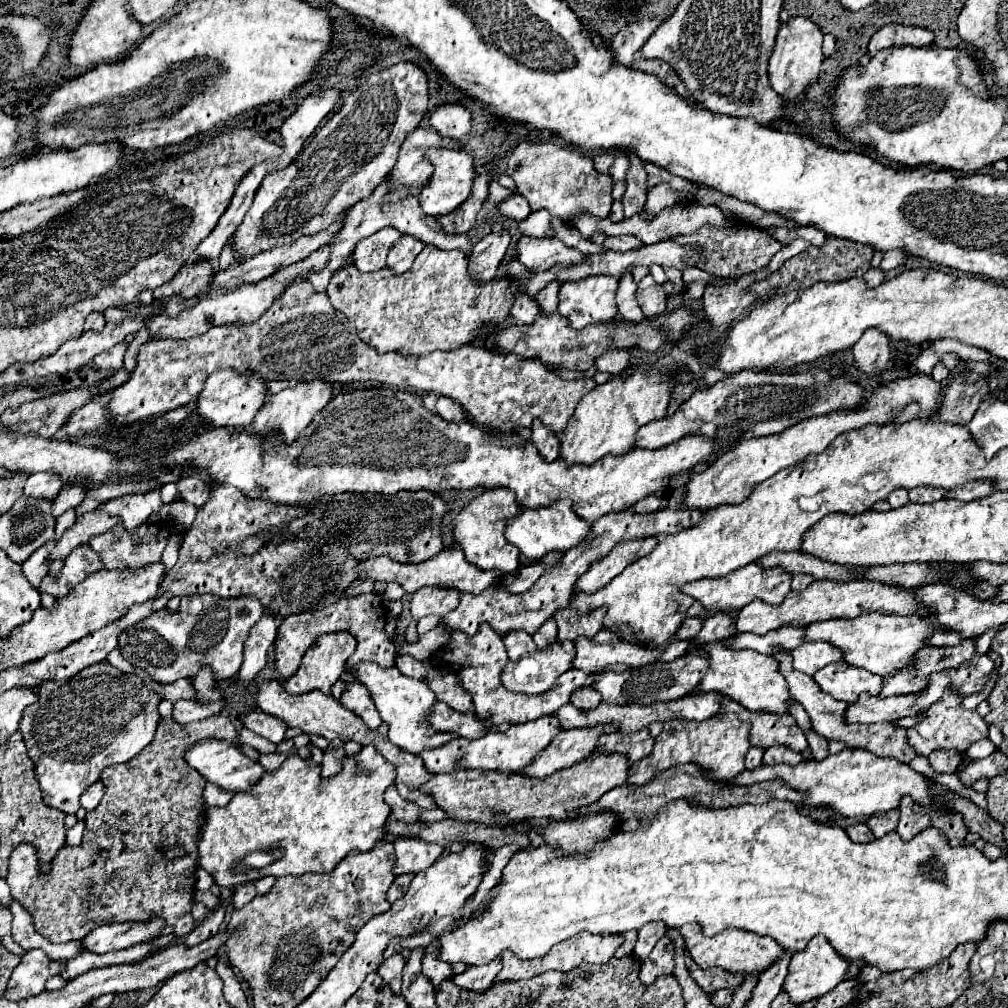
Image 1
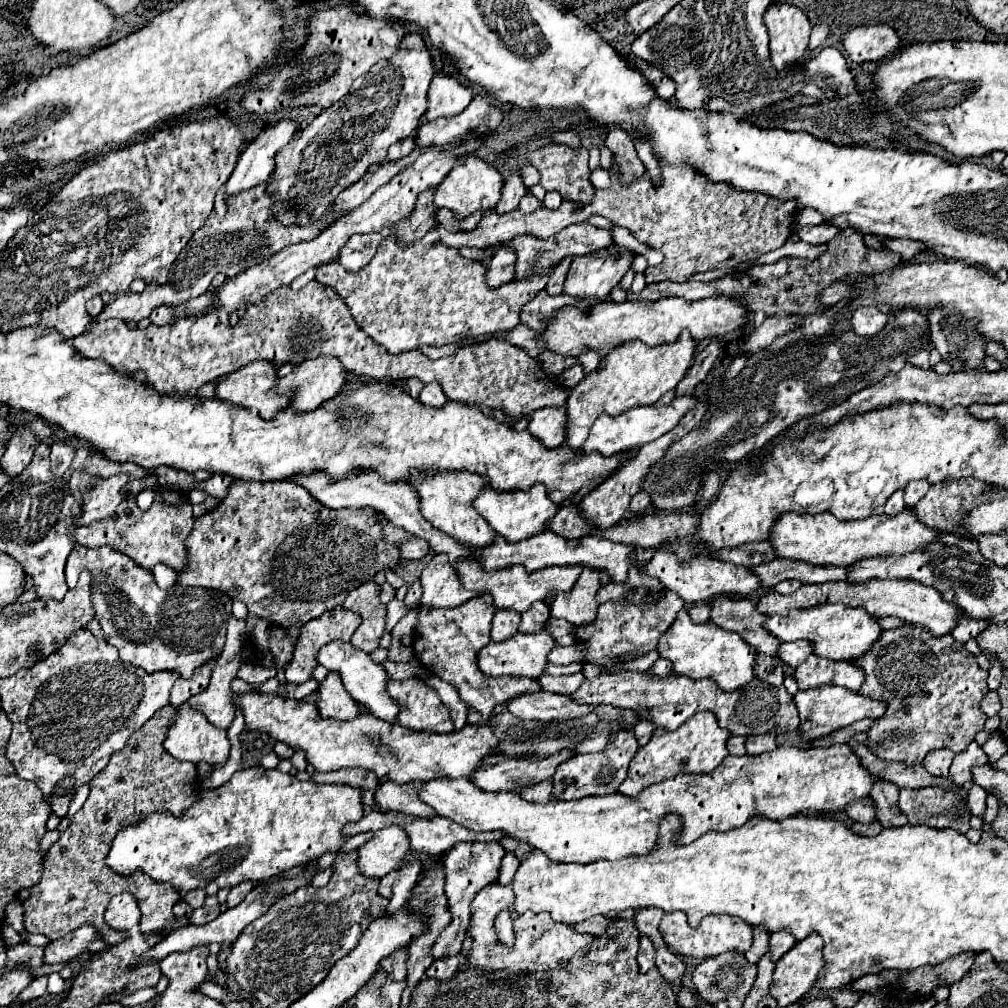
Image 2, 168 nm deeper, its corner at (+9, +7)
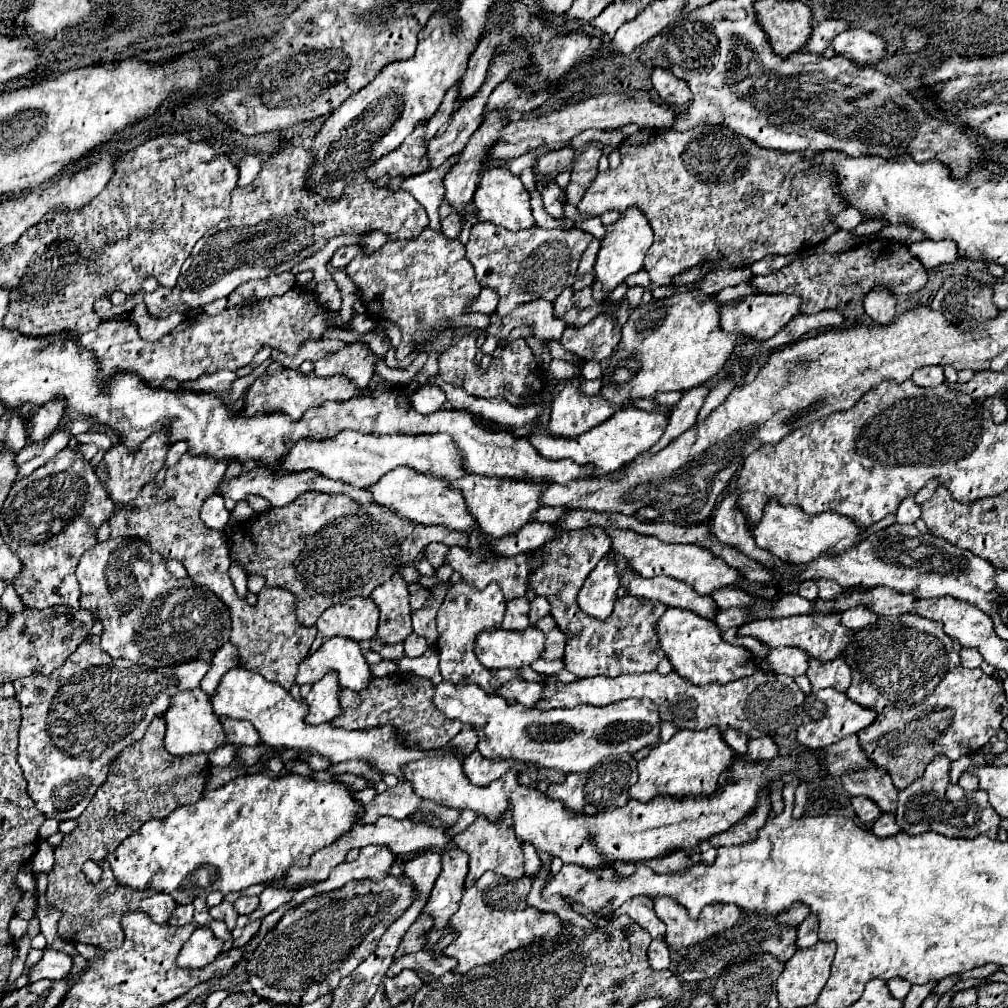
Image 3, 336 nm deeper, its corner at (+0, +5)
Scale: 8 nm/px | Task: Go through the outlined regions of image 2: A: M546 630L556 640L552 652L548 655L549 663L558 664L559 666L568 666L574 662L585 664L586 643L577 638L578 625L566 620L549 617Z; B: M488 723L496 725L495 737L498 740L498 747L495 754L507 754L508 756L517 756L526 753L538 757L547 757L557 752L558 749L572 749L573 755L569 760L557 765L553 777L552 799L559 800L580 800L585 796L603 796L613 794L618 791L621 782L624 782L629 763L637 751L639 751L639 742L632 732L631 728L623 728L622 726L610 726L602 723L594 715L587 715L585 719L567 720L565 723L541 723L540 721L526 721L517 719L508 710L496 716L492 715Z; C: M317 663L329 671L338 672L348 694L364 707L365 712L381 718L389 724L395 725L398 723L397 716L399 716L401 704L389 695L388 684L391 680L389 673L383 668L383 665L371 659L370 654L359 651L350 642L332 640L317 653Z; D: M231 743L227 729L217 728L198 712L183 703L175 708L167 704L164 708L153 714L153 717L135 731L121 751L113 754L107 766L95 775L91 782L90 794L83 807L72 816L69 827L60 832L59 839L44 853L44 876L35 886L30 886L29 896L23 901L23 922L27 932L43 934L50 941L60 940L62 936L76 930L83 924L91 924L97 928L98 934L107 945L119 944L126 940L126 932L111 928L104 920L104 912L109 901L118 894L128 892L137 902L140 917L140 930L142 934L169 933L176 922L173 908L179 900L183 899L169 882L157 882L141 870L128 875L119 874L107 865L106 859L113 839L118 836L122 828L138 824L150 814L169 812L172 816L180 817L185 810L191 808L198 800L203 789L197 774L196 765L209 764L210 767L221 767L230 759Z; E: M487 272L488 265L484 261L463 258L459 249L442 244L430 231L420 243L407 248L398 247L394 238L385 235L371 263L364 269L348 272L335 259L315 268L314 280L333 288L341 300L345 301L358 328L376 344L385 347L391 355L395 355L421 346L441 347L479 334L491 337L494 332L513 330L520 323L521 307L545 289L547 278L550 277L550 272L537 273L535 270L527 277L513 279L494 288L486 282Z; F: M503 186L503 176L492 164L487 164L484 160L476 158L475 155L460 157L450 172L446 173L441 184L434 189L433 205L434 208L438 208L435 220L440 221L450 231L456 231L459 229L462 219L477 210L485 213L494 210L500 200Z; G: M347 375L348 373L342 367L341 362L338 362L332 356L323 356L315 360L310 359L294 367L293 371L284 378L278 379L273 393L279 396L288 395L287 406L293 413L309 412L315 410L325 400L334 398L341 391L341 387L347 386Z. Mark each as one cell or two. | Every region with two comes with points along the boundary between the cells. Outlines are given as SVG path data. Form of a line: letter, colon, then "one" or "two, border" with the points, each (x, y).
A: one
B: two, border (622, 728), (618, 729), (599, 751), (573, 754)
C: one
D: two, border (178, 708), (171, 725), (166, 730), (162, 745), (174, 758), (189, 761), (195, 765)
E: one
F: two, border (438, 208), (447, 207), (461, 219)
G: one

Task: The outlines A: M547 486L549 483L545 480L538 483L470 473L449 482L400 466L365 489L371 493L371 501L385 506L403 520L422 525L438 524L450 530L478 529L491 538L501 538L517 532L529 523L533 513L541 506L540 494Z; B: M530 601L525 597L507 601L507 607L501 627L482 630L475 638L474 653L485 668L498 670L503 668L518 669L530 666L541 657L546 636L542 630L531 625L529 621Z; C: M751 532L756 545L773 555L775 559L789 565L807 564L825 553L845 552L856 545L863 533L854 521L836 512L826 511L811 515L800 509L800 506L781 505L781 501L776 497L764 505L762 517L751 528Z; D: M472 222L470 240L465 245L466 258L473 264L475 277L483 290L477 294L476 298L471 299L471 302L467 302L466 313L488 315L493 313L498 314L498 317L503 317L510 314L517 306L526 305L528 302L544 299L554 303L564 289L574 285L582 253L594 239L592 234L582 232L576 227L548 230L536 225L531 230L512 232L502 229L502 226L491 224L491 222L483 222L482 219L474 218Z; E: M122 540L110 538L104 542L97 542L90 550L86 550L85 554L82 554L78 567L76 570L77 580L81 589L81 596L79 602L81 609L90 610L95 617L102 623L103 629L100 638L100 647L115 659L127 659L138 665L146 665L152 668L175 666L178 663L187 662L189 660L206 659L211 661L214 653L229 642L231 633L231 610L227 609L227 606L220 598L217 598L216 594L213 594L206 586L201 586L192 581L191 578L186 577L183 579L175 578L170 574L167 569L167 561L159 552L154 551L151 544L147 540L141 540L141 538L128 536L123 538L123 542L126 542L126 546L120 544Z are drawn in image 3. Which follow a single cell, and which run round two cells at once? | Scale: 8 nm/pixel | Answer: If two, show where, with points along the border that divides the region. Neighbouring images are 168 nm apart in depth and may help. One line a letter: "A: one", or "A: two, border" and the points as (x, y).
A: two, border (451, 482), (449, 485), (461, 492), (466, 509), (478, 528)
B: two, border (531, 625), (523, 629), (505, 629), (500, 627)
C: one
D: two, border (483, 289), (491, 288), (498, 296), (493, 313)
E: one

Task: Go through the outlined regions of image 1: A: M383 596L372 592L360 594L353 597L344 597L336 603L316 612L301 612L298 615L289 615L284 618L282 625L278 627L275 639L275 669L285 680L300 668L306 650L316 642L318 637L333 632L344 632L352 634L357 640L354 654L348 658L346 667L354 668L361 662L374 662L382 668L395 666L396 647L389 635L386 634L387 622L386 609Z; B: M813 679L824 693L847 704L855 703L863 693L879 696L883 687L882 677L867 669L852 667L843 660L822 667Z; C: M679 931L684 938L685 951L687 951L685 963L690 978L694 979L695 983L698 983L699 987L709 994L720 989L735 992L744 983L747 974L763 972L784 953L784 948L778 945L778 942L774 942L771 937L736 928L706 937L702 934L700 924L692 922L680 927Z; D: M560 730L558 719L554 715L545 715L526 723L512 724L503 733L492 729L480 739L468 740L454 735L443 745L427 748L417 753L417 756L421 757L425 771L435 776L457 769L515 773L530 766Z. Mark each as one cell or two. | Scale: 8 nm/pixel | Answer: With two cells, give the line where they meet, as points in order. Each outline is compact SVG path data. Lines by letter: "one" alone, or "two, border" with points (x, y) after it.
A: one
B: one
C: two, border (687, 954), (704, 968), (720, 967), (726, 971), (739, 971), (746, 974)
D: one

